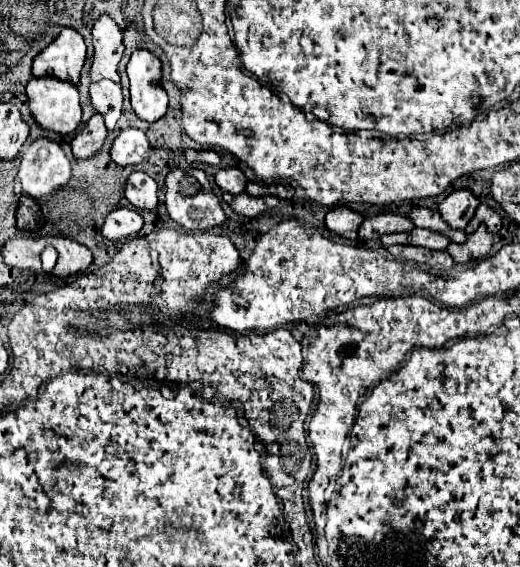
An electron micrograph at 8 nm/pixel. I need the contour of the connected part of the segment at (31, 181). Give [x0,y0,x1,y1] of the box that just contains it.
[19,138,71,200]

